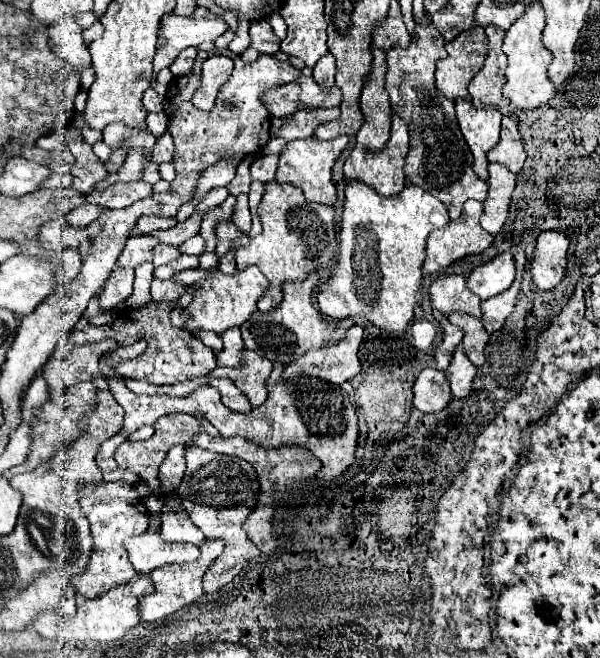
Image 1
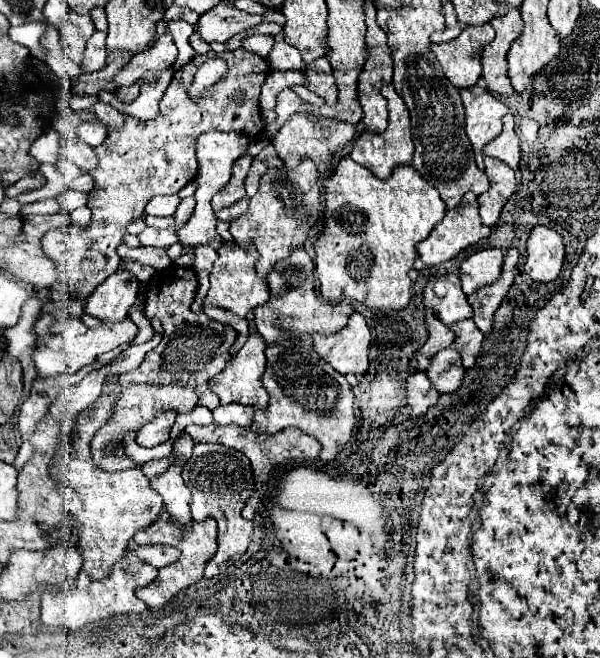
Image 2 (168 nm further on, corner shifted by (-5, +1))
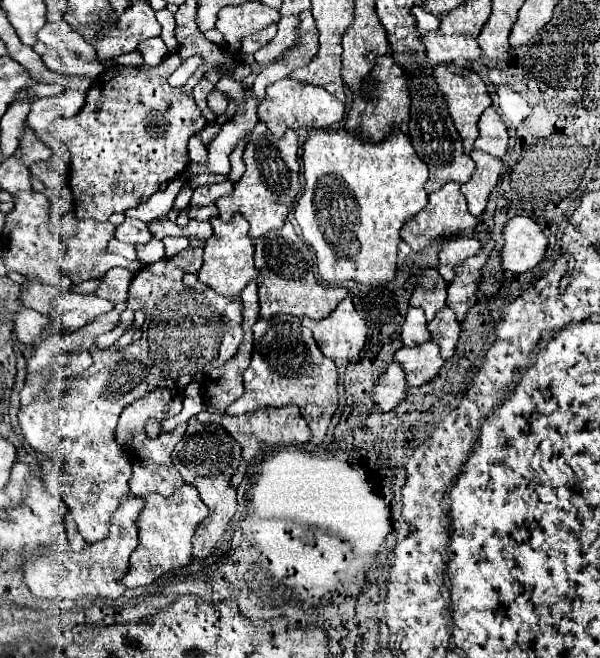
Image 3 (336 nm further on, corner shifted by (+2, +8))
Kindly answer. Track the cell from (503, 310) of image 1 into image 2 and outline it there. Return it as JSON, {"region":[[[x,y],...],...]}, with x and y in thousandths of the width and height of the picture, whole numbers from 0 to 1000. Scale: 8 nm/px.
{"region":[[[848,375],[842,381],[842,394],[838,394],[838,409],[835,418],[825,430],[805,433],[795,442],[788,442],[778,457],[785,460],[788,470],[788,488],[795,494],[795,500],[808,509],[818,506],[818,494],[822,494],[822,479],[828,473],[828,467],[835,464],[835,457],[842,454],[855,424],[858,424],[858,403],[865,394],[865,381],[858,375]]]}

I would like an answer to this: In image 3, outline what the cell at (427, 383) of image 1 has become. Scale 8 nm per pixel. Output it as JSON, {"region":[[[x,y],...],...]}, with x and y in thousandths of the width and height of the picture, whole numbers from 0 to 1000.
{"region":[[[653,550],[640,571],[633,574],[630,587],[623,587],[623,593],[617,596],[620,605],[627,608],[627,614],[637,617],[637,623],[657,623],[680,599],[680,581],[677,581],[677,571],[667,559],[667,553]]]}

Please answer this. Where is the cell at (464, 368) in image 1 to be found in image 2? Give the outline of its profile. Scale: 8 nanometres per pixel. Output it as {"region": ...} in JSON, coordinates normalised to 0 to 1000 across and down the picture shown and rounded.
{"region":[[[745,527],[715,546],[708,567],[732,597],[755,597],[765,591],[775,573],[775,558],[765,552],[765,536]]]}

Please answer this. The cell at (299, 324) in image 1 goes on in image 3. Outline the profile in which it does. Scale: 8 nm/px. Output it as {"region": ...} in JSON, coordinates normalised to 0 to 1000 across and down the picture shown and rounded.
{"region":[[[477,334],[477,340],[443,356],[440,362],[427,365],[423,401],[433,419],[430,429],[430,450],[433,450],[433,483],[453,483],[463,477],[480,477],[493,483],[520,483],[537,486],[543,483],[567,456],[577,453],[580,441],[567,435],[547,435],[527,422],[527,392],[517,383],[513,371],[490,353],[490,343]]]}

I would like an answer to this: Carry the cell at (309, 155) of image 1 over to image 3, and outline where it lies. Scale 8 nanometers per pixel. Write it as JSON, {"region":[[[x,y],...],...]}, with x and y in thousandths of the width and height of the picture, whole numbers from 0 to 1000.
{"region":[[[487,119],[463,122],[443,134],[443,149],[430,161],[430,179],[447,191],[447,198],[457,207],[473,207],[480,195],[500,198],[500,195],[550,195],[573,182],[573,158],[560,152],[550,140],[540,140],[533,131],[517,131]]]}

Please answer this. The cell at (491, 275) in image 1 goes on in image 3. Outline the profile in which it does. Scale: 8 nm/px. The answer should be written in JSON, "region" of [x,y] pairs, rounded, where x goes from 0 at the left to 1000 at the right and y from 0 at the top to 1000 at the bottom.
{"region":[[[757,362],[747,365],[737,377],[733,377],[733,404],[730,413],[733,419],[740,419],[740,426],[753,426],[760,401],[773,398],[783,389],[793,389],[793,383],[800,383],[803,368],[793,362]]]}

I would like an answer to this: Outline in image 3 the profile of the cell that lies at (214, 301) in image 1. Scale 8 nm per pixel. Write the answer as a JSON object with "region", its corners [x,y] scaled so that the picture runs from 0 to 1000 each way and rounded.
{"region":[[[390,328],[390,334],[383,337],[370,337],[367,331],[357,331],[350,334],[350,340],[357,347],[357,356],[343,365],[340,401],[330,413],[330,426],[370,450],[397,450],[417,426],[430,422],[420,395],[423,371],[413,362],[413,337],[403,328]]]}

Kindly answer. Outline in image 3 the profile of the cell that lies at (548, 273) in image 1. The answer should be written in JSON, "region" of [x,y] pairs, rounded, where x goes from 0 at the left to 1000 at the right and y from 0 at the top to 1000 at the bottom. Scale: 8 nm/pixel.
{"region":[[[853,331],[840,347],[840,368],[837,401],[857,416],[880,413],[910,392],[913,362],[887,331]]]}

